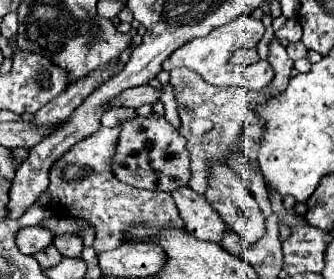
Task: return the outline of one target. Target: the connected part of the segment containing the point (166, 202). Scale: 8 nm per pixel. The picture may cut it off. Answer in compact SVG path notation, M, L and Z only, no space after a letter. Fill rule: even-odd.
M102 127L94 135L86 137L82 143L76 143L56 165L50 169L48 191L54 197L52 213L56 217L80 217L96 225L96 253L104 253L122 245L132 227L148 229L184 229L184 221L178 215L176 203L171 193L146 191L126 185L116 179L112 173L112 157L116 155L120 137L120 127Z

